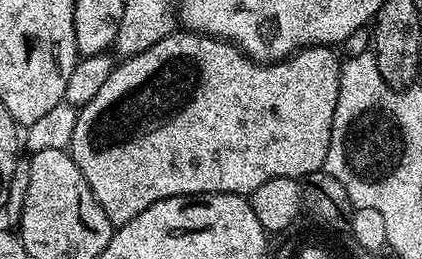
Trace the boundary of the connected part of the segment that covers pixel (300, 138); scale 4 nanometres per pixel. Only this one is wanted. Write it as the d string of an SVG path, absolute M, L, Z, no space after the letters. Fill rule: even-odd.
M175 29L168 37L164 37L160 41L156 41L156 45L152 45L148 49L144 49L142 53L136 53L130 59L122 59L115 66L114 72L108 77L108 81L104 81L106 87L158 87L158 91L138 91L138 95L134 95L134 99L150 99L150 103L178 103L178 95L182 95L182 103L186 103L186 111L178 111L178 119L174 119L174 123L166 123L166 127L162 127L162 131L154 131L154 135L142 135L142 139L134 139L134 143L126 143L126 147L114 147L114 107L83 107L78 111L78 120L75 129L72 132L72 139L68 148L71 157L76 161L76 165L80 169L80 173L84 173L84 181L88 181L88 185L92 189L92 193L96 197L96 201L100 201L100 209L104 209L104 213L108 217L108 221L114 224L115 228L120 228L128 221L132 221L132 217L136 217L140 213L144 213L144 209L148 209L156 201L167 199L168 197L176 197L177 195L203 195L204 193L224 193L225 195L241 195L249 197L256 189L260 189L260 185L264 185L264 181L272 181L276 177L288 177L289 179L301 180L303 175L312 173L313 171L323 170L326 166L326 158L328 157L328 145L332 137L332 117L340 109L338 103L338 94L344 91L344 83L342 87L342 71L338 68L338 59L333 55L329 46L321 47L303 47L300 51L295 51L286 59L279 59L276 63L259 63L256 59L251 59L240 48L234 46L233 43L227 43L225 39L214 39L210 35L200 35L196 31L189 29Z

